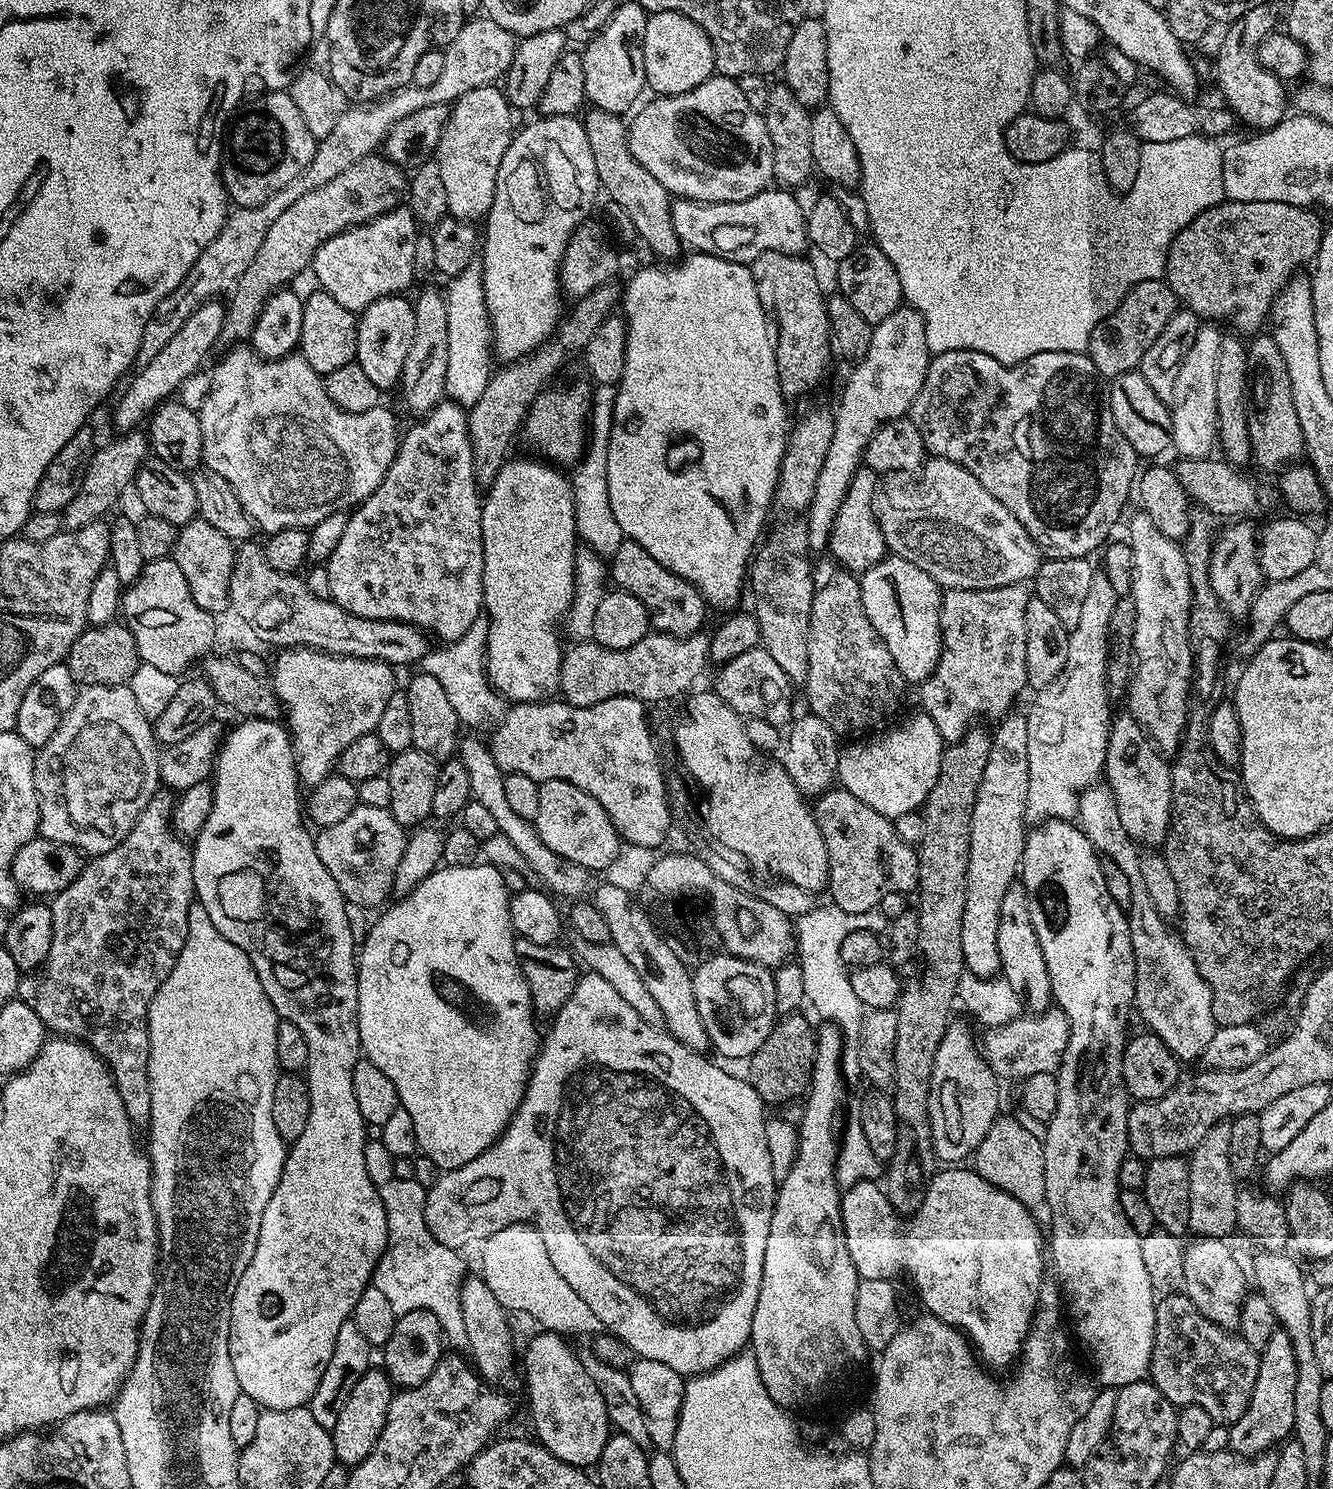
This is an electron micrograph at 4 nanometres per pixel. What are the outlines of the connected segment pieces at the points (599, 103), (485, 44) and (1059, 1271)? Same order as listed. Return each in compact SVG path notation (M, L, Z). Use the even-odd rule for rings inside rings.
M622 2L610 22L583 49L587 103L598 110L624 114L646 92L646 62L642 58L642 38L649 13L638 2Z
M480 14L475 18L465 19L454 42L450 42L448 47L443 49L446 63L442 74L434 81L434 86L405 86L375 102L345 107L342 118L338 118L334 130L330 130L330 134L326 134L326 138L317 143L314 158L310 158L306 170L302 170L298 178L286 182L286 186L282 186L278 194L270 194L270 198L266 198L262 206L229 211L228 218L224 221L222 230L218 230L214 242L210 242L210 246L206 246L206 250L198 254L198 262L192 264L186 278L169 296L162 298L154 314L150 314L150 322L146 322L146 330L142 330L136 364L143 366L150 362L150 358L155 358L170 343L170 338L174 338L174 334L182 330L182 322L186 322L186 318L190 318L190 314L194 314L198 306L219 297L219 292L227 293L239 281L246 266L254 262L254 254L258 254L258 246L262 246L262 238L266 238L266 230L270 230L270 226L274 226L278 217L288 207L294 206L294 202L298 202L302 194L318 190L318 186L326 186L330 178L338 178L338 174L342 174L342 170L348 169L354 162L373 155L383 145L392 127L397 122L402 122L402 118L414 114L414 110L422 110L422 106L435 104L451 105L459 96L470 90L495 85L507 73L516 53L517 43L518 37L513 32L502 30L502 26L489 20L487 15Z
M1046 820L1035 825L1036 828L1027 833L1024 841L1024 857L1020 863L1019 879L1024 885L1026 894L1030 898L1030 922L1038 934L1038 942L1042 950L1042 958L1046 958L1046 970L1050 974L1052 983L1052 998L1055 1007L1064 1011L1066 1018L1070 1022L1070 1038L1066 1050L1060 1059L1060 1066L1056 1072L1058 1082L1058 1110L1054 1110L1054 1118L1049 1120L1042 1132L1042 1143L1044 1145L1044 1161L1046 1162L1046 1194L1044 1204L1048 1212L1052 1215L1052 1236L1050 1232L1050 1264L1056 1267L1056 1276L1060 1279L1058 1285L1063 1299L1066 1301L1066 1312L1072 1315L1072 1320L1076 1323L1074 1336L1092 1351L1092 1360L1096 1363L1096 1376L1100 1388L1121 1389L1130 1382L1138 1382L1149 1375L1152 1367L1152 1351L1154 1350L1154 1318L1156 1317L1156 1305L1158 1297L1150 1286L1150 1277L1146 1274L1146 1265L1142 1263L1142 1242L1140 1235L1126 1222L1126 1214L1122 1214L1120 1205L1120 1193L1122 1191L1118 1182L1118 1170L1122 1166L1125 1156L1129 1155L1128 1146L1128 1109L1130 1107L1130 1097L1124 1088L1122 1078L1122 1058L1124 1057L1124 1046L1126 1035L1124 1027L1128 1020L1124 1015L1134 1008L1136 999L1136 967L1134 966L1134 954L1130 946L1130 934L1128 933L1128 917L1125 909L1110 898L1110 890L1106 890L1106 878L1102 878L1101 857L1096 851L1096 847L1086 838L1086 834L1072 820Z

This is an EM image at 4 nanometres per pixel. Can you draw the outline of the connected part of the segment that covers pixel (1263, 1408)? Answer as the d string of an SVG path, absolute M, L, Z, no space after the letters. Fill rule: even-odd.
M1277 1330L1259 1353L1260 1365L1258 1378L1254 1382L1254 1394L1249 1398L1242 1418L1228 1428L1229 1449L1245 1458L1271 1452L1293 1435L1294 1386L1298 1382L1298 1366L1290 1338L1283 1330Z

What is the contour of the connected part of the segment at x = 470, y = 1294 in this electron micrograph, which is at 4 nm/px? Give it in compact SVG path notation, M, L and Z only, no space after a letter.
M469 1275L461 1286L462 1317L466 1322L470 1360L489 1384L501 1390L509 1390L515 1386L516 1380L518 1384L518 1348L516 1352L512 1345L512 1328L508 1325L510 1313L502 1306L502 1302L498 1302L498 1298L494 1298L483 1275L475 1275Z

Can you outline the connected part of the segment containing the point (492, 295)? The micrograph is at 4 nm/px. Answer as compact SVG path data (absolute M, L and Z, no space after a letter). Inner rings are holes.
M576 116L536 118L533 124L513 135L506 154L502 154L494 202L483 225L485 228L482 228L482 255L478 260L480 285L484 288L484 305L492 323L492 347L497 361L520 360L535 352L555 333L562 320L561 293L558 291L560 264L574 230L589 219L591 212L588 211L596 200L596 192L600 191L594 154L584 125Z

